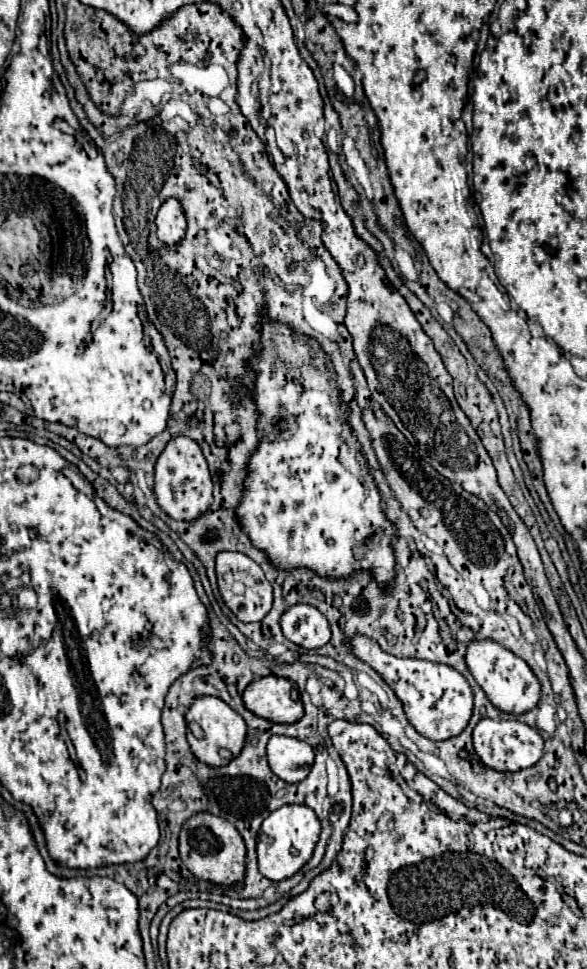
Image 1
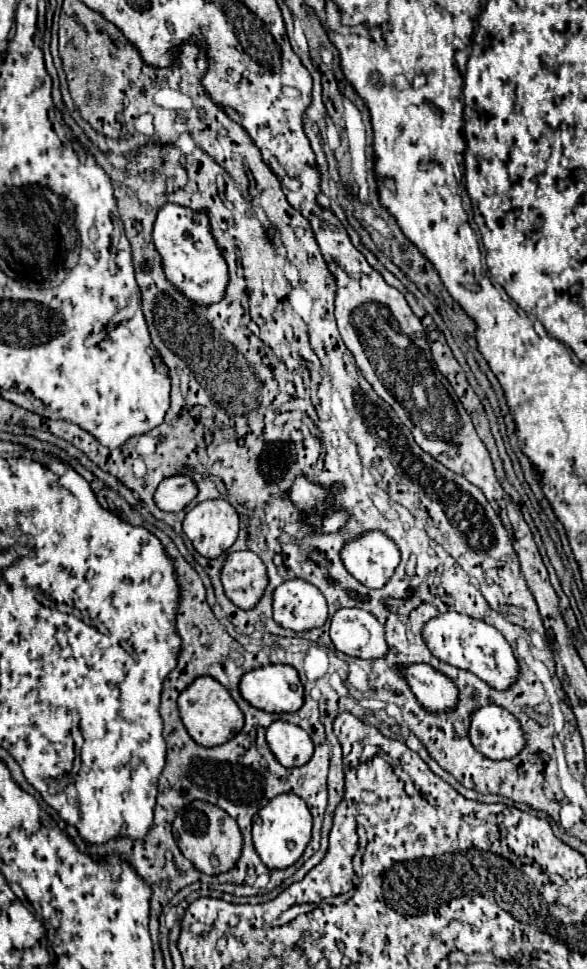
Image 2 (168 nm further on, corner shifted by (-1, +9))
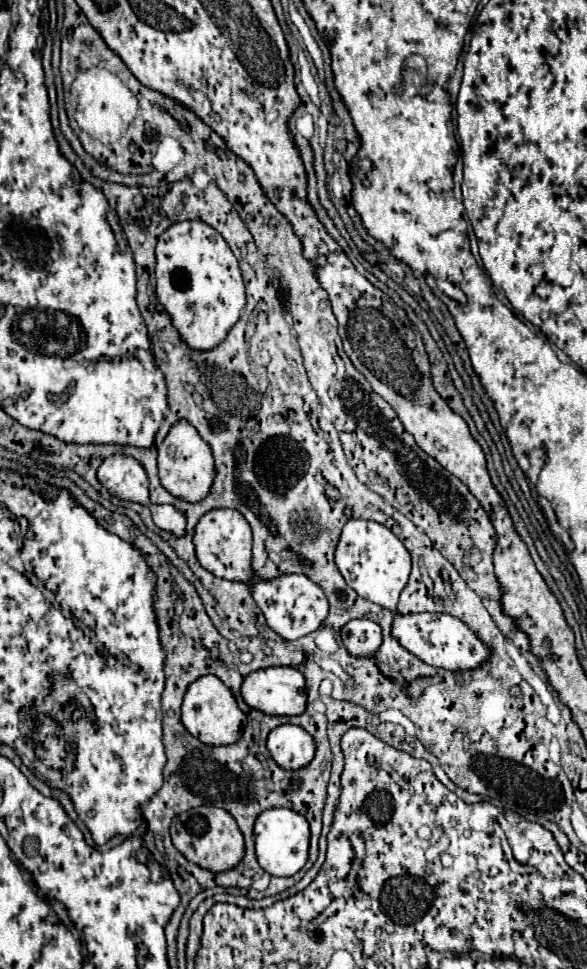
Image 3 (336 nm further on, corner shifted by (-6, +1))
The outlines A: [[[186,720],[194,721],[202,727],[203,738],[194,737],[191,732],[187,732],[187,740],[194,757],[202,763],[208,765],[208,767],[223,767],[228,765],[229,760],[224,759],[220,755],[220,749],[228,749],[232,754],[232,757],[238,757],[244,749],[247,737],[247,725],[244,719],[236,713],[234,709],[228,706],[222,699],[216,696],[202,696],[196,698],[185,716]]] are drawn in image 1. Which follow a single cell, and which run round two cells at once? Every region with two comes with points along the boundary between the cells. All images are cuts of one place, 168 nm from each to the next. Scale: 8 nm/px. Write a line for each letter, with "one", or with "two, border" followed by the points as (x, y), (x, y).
A: one

